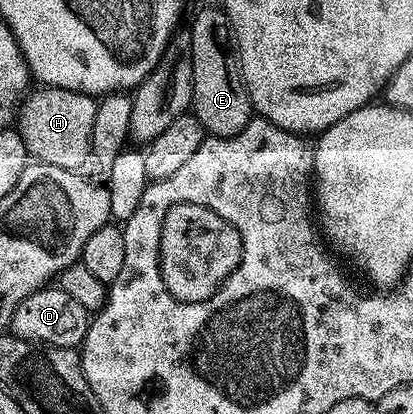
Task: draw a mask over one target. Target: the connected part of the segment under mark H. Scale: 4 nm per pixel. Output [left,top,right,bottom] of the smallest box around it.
[17,87,99,176]

